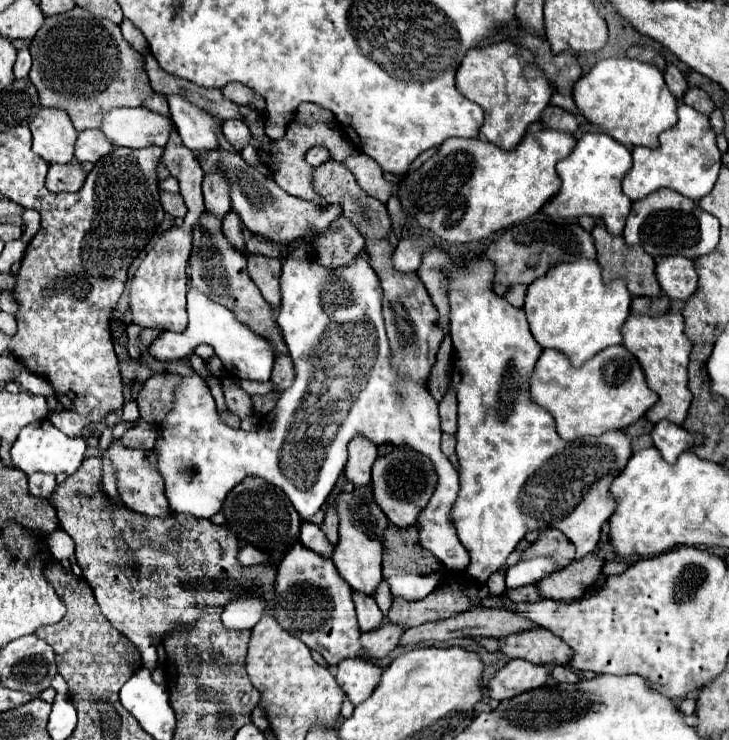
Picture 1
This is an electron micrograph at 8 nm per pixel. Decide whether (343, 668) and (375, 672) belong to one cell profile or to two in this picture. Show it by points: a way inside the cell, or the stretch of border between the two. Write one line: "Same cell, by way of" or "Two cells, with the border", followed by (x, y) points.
Same cell, by way of (359, 669)

